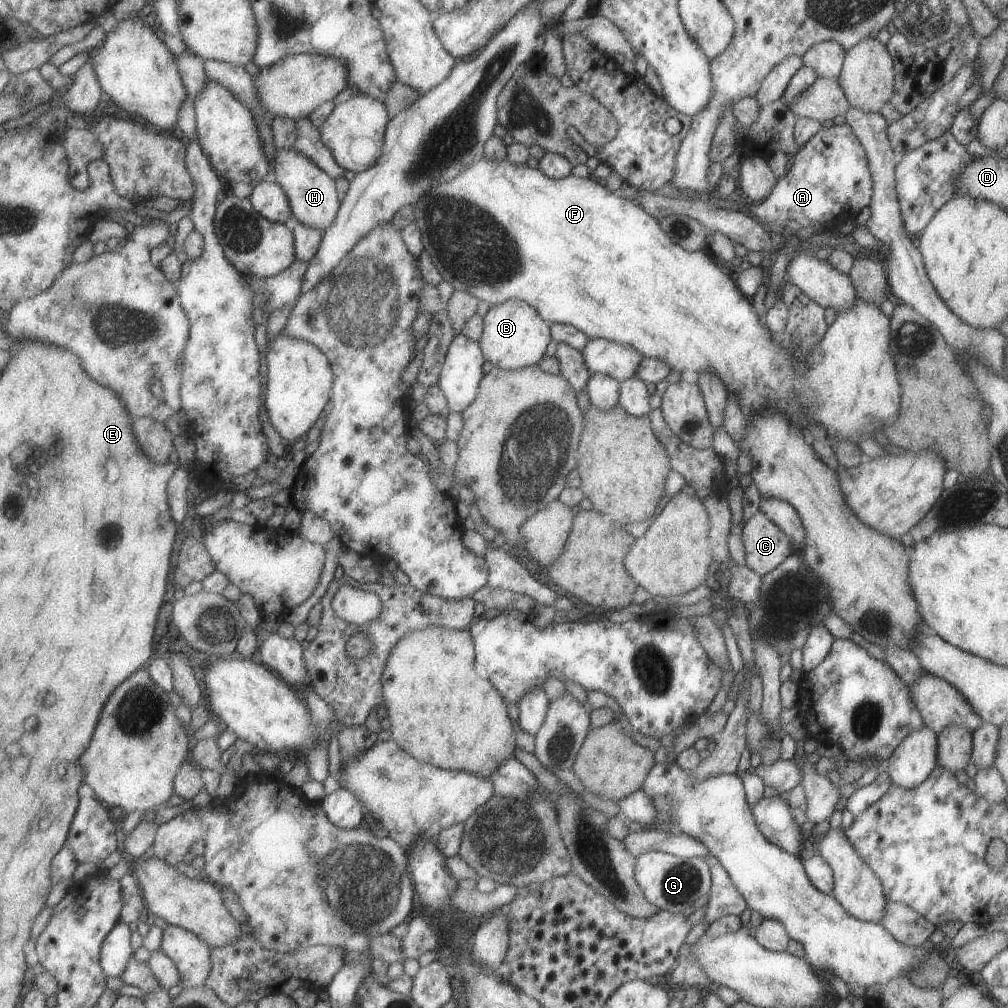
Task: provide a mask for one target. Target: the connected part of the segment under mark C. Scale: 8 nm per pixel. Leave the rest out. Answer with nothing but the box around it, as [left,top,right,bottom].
[742,510,792,576]

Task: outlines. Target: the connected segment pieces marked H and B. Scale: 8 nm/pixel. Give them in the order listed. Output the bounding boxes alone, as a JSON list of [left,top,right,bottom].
[[273,145,342,231],[481,300,552,370]]

